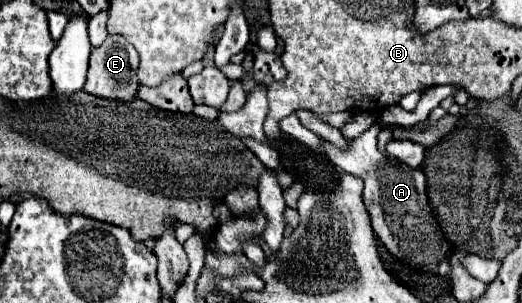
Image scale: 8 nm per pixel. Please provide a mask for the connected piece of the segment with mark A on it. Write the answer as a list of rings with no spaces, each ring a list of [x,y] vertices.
[[[442,85],[442,87],[426,89],[422,93],[422,99],[420,99],[416,111],[404,111],[400,105],[388,107],[386,111],[380,113],[378,121],[368,131],[364,131],[360,137],[350,141],[348,149],[338,149],[330,143],[324,143],[328,159],[334,165],[338,165],[342,171],[356,175],[364,181],[364,203],[372,217],[374,231],[376,231],[378,239],[382,241],[382,245],[396,259],[400,259],[404,263],[438,263],[440,259],[444,259],[446,253],[450,253],[452,247],[446,241],[446,237],[442,235],[442,231],[432,215],[432,209],[428,205],[424,173],[420,169],[412,169],[412,167],[388,157],[388,155],[382,155],[376,149],[376,135],[384,127],[400,125],[408,128],[424,121],[426,115],[430,115],[430,111],[436,109],[442,99],[452,95],[454,87],[456,85]]]

